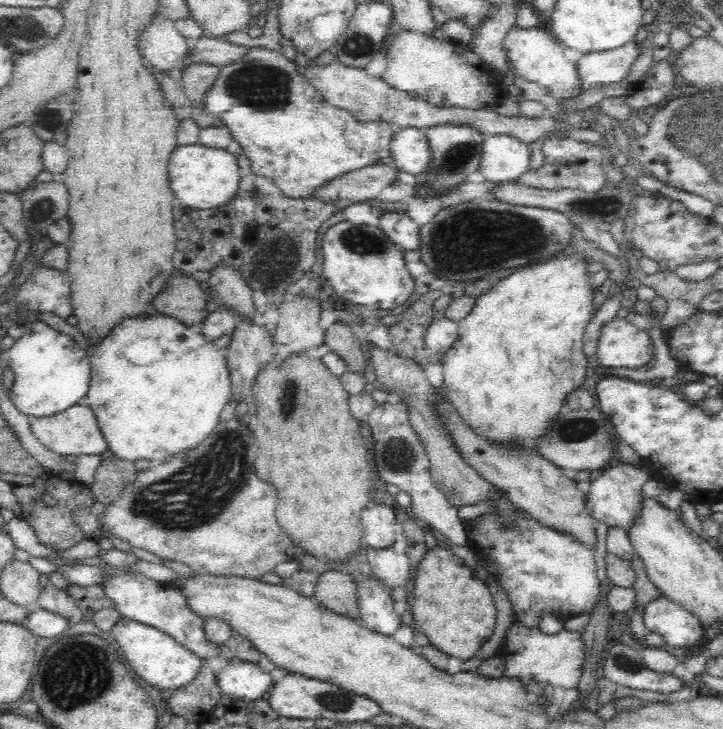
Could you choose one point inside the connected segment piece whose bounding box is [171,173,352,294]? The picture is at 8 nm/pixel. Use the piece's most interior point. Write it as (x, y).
(270, 238)

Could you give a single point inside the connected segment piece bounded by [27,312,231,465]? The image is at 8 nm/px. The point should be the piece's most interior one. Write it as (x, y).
(158, 387)

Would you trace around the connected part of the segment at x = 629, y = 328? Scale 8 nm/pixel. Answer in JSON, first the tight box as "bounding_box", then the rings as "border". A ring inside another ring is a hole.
{"bounding_box":[597,317,654,372],"border":[[[614,317],[604,327],[599,339],[597,349],[597,368],[605,372],[614,370],[617,367],[639,369],[654,358],[654,345],[646,330],[633,326],[626,317]]]}

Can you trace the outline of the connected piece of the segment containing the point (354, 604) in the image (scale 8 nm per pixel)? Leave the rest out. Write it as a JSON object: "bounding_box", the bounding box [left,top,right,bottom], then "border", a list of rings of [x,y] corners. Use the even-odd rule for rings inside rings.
{"bounding_box":[313,570,360,621],"border":[[[328,570],[318,574],[313,598],[332,612],[360,621],[357,585],[350,573]]]}

